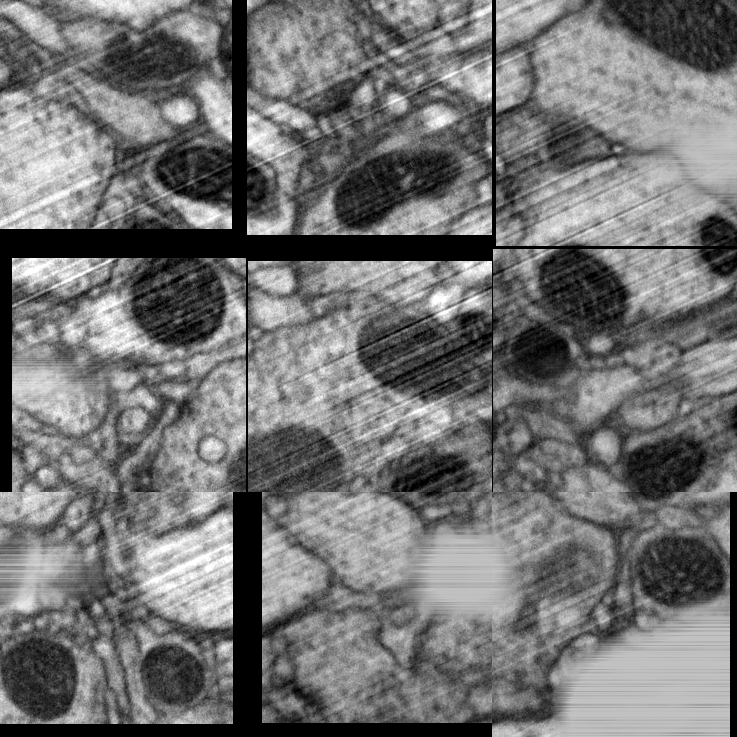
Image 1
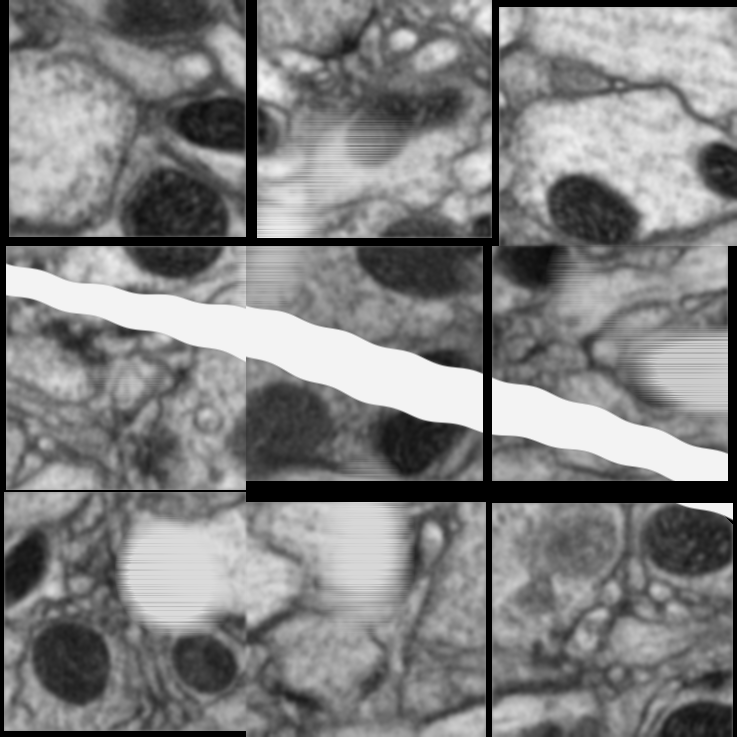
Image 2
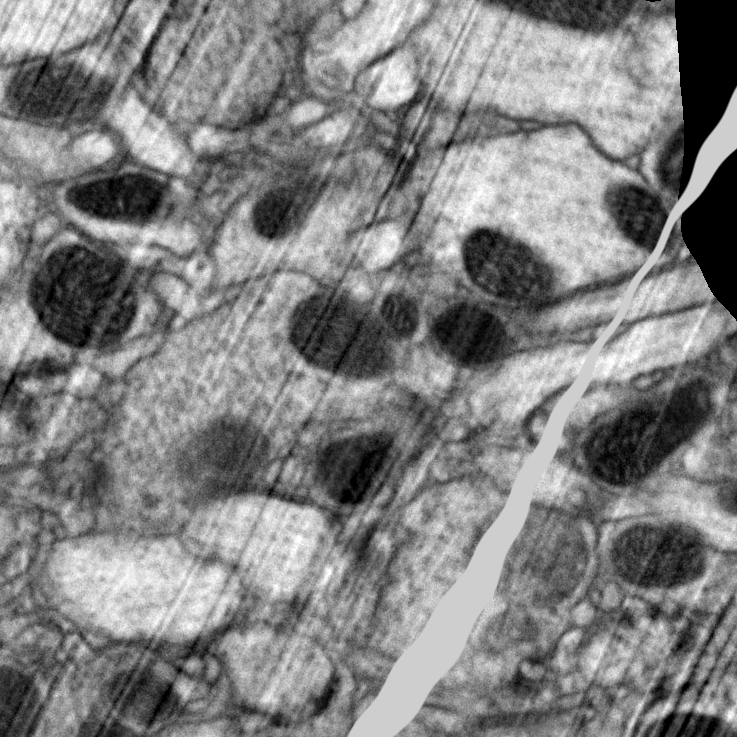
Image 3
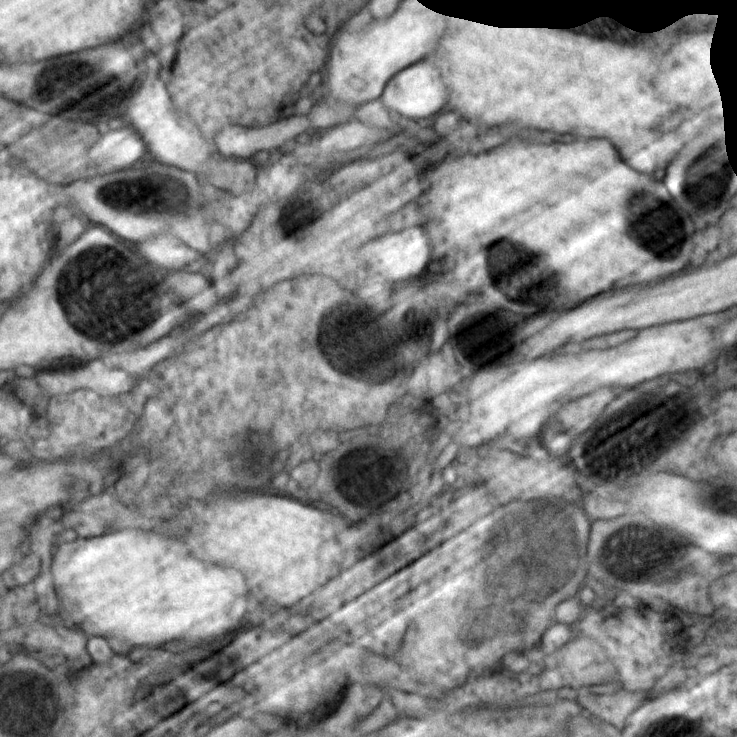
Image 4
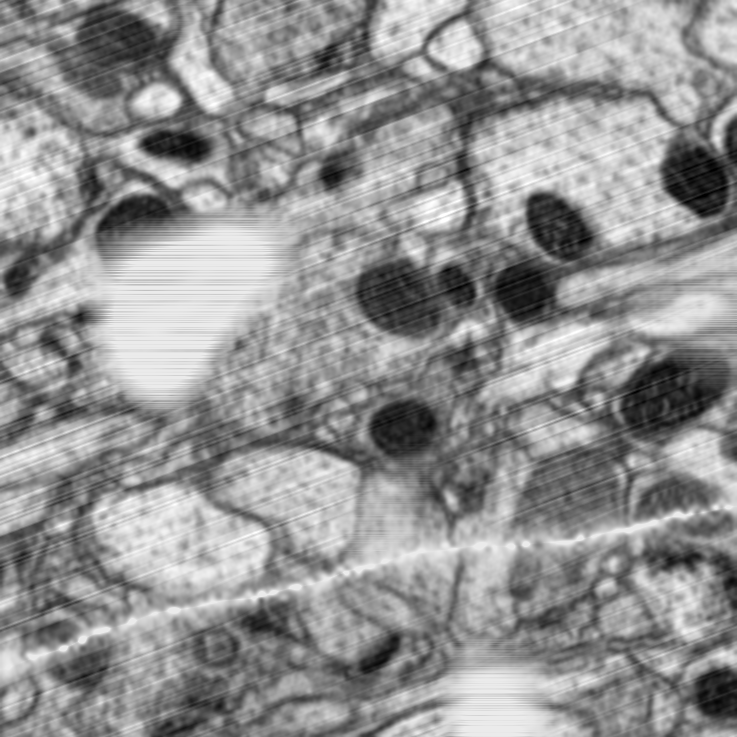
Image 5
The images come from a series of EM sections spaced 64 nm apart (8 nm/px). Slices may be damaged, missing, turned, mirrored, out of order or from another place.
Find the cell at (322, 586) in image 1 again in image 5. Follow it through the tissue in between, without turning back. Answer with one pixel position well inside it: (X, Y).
(172, 539)

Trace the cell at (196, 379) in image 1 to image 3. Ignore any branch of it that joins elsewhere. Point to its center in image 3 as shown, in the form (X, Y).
(115, 365)

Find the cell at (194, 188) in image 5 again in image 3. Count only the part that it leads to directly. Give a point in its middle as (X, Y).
(197, 270)

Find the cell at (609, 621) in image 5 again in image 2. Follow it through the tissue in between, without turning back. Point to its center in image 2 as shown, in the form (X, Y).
(646, 644)

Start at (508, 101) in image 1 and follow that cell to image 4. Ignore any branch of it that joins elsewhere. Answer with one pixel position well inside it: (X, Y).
(418, 92)

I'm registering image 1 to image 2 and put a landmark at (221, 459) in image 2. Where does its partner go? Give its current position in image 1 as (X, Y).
(223, 489)

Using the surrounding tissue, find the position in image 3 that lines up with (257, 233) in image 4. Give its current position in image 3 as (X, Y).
(230, 230)

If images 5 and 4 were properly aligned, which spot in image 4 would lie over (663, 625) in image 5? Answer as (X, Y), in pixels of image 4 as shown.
(612, 672)

